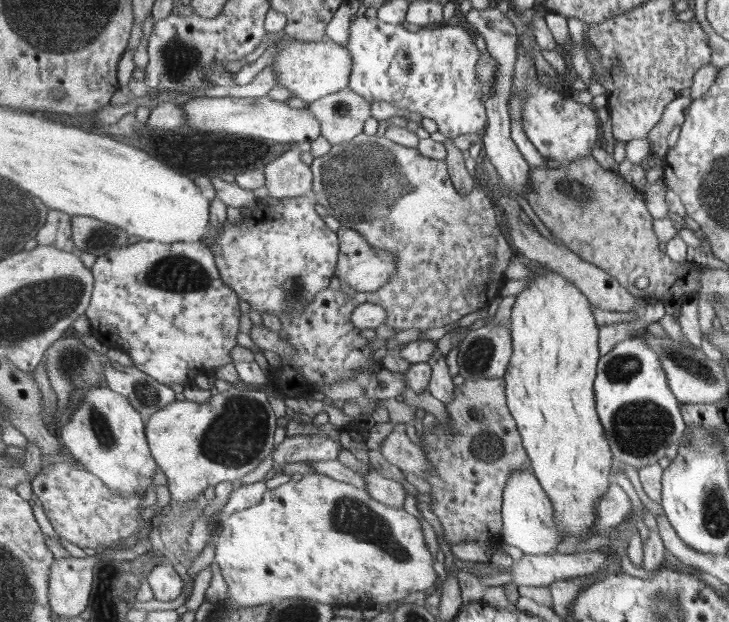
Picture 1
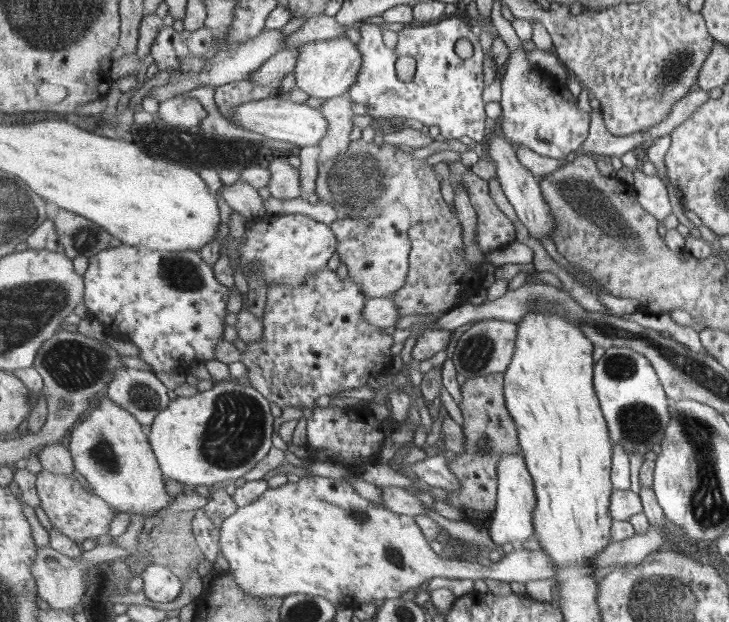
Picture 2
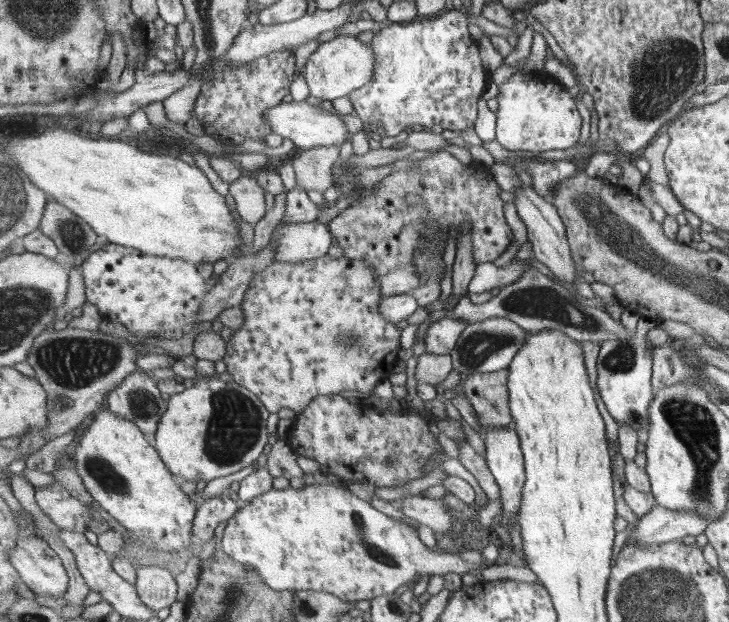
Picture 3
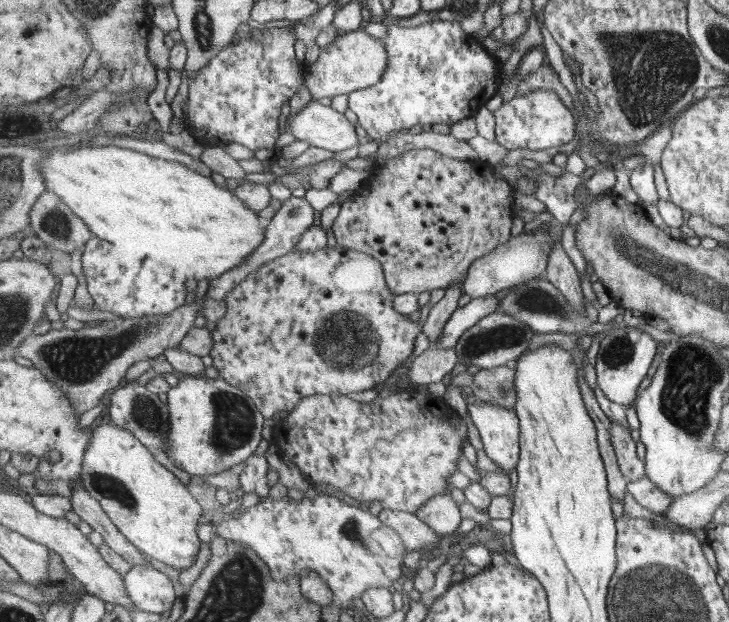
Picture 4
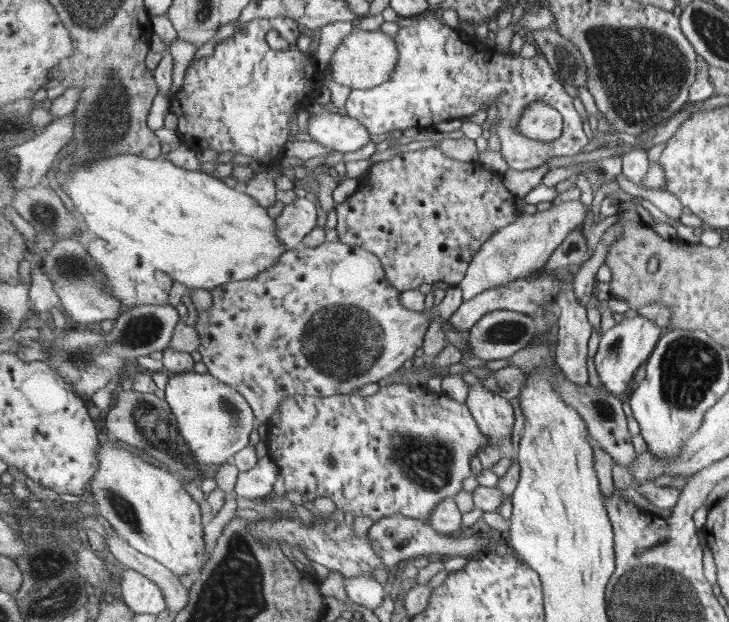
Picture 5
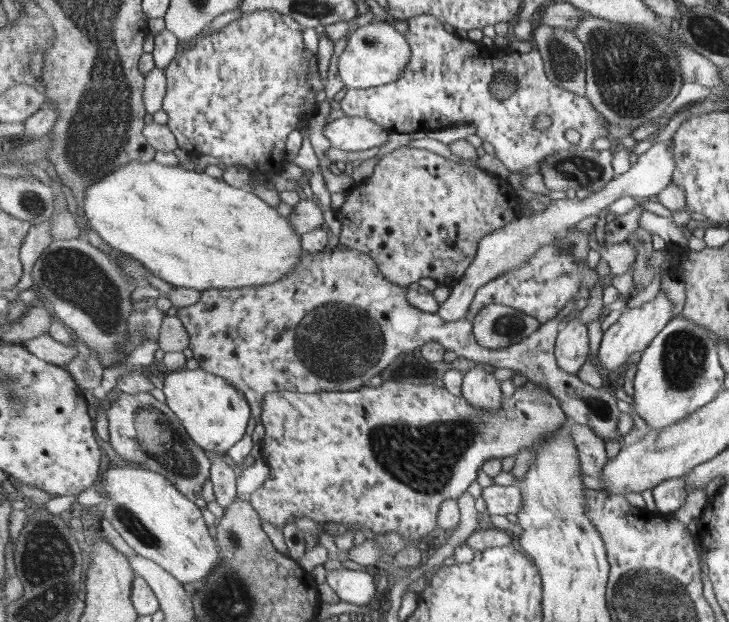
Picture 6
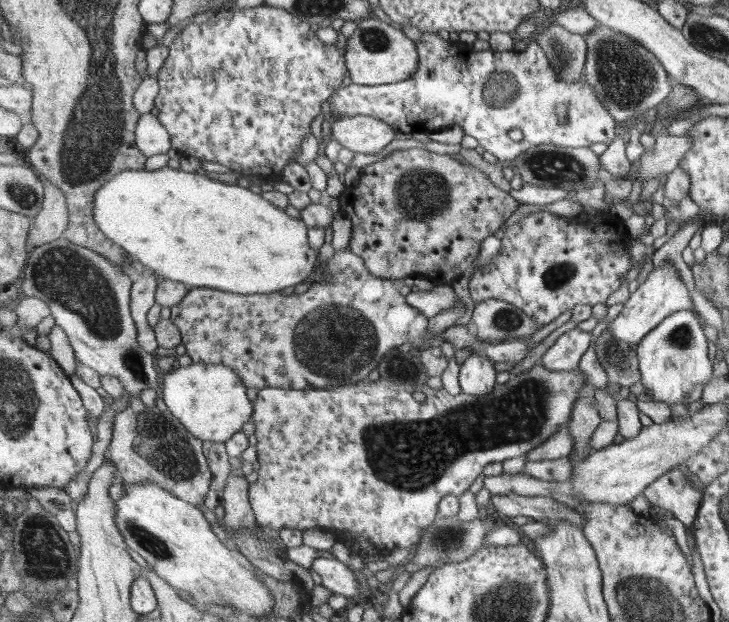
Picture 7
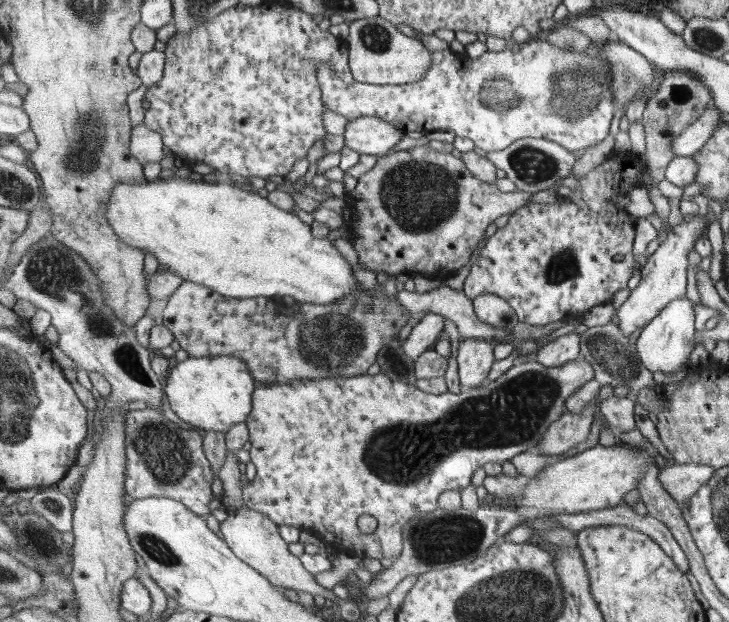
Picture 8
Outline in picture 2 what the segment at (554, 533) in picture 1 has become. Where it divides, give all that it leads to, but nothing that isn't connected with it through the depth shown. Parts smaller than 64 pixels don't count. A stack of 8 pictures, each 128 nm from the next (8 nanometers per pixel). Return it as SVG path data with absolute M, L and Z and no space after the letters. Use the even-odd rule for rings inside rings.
M515 451L501 455L498 468L498 502L488 531L492 542L498 546L511 543L519 547L527 540L538 539L535 533L535 522L533 522L535 508L534 479L528 470L524 454Z

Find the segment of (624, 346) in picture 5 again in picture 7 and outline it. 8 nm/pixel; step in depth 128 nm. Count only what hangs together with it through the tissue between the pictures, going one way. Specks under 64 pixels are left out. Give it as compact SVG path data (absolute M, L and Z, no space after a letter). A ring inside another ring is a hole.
M665 260L665 262L667 262L665 265L653 266L643 284L632 292L618 316L607 325L607 329L613 331L615 338L637 345L667 316L671 315L671 313L679 312L679 310L694 311L698 316L701 327L705 326L705 318L697 313L697 308L695 308L695 304L693 304L693 300L689 296L689 288L681 280L679 270L669 260Z

